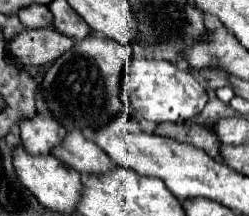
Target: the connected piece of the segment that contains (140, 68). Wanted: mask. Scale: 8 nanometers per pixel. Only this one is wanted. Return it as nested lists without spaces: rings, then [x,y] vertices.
[[[130,60],[126,68],[124,94],[128,96],[130,110],[144,120],[154,124],[160,122],[186,122],[200,114],[208,102],[208,94],[192,72],[180,70],[178,66],[162,60]]]

